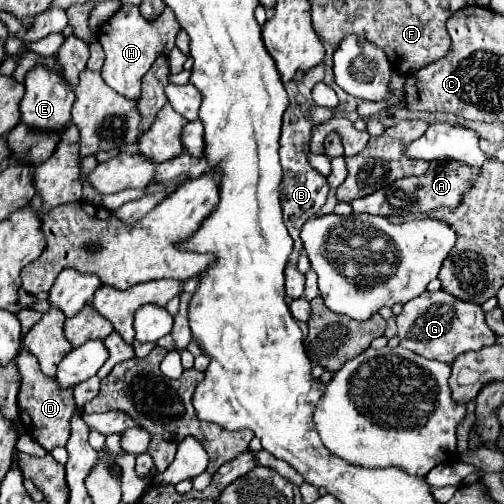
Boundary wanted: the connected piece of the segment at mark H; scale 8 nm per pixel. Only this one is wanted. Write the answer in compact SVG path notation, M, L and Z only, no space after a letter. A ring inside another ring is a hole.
M127 5L123 9L119 9L107 23L103 23L97 31L99 43L105 49L105 65L101 69L101 77L103 81L117 91L119 95L127 97L127 99L139 99L141 97L141 79L147 73L147 69L153 65L153 61L157 59L159 51L171 51L171 47L175 47L175 35L179 33L179 23L173 15L173 11L163 11L161 17L157 19L157 23L147 23L147 19L143 19L139 15L139 9L133 5Z

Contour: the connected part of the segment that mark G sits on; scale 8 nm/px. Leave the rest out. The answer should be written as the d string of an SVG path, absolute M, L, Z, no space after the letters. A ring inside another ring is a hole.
M443 289L435 293L425 291L423 295L405 303L401 315L397 317L397 327L401 347L443 363L453 363L455 357L465 351L475 351L495 343L495 333L487 327L481 305L455 299Z

